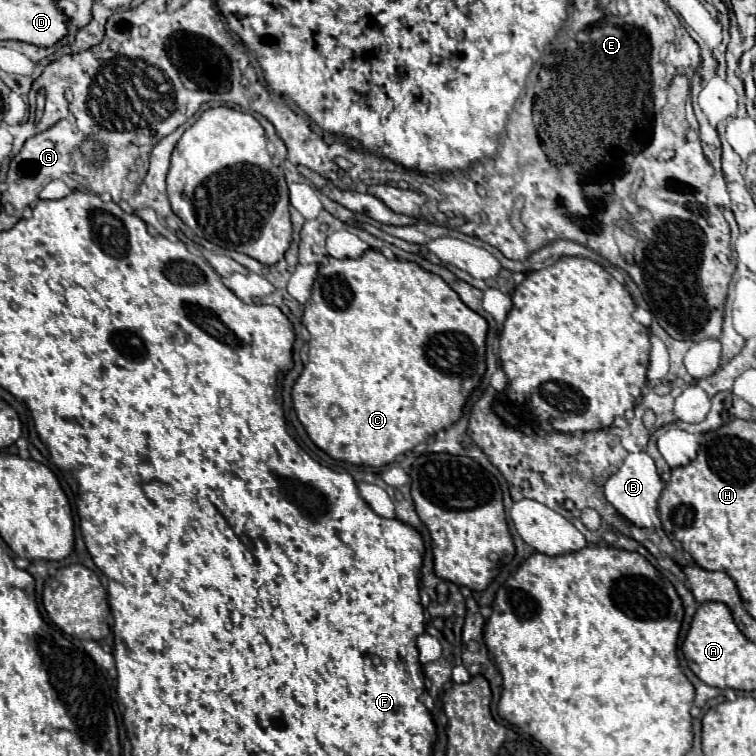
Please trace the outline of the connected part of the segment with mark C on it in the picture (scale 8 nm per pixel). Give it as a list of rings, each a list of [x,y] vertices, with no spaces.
[[[371,248],[359,258],[343,258],[343,260],[327,258],[327,264],[319,266],[311,302],[305,306],[305,312],[303,312],[303,324],[311,334],[309,360],[301,372],[301,376],[295,380],[295,386],[291,392],[293,406],[295,406],[299,422],[307,430],[309,438],[331,458],[343,460],[349,464],[381,468],[385,464],[391,464],[397,456],[413,450],[417,444],[427,442],[439,430],[447,430],[463,416],[463,406],[465,406],[467,398],[479,386],[479,382],[485,374],[485,336],[487,336],[485,318],[479,316],[477,312],[473,312],[471,308],[467,308],[461,302],[461,298],[457,296],[457,292],[453,288],[449,288],[449,284],[443,282],[443,278],[439,278],[437,274],[423,270],[415,262],[397,260],[397,258],[389,260],[381,252],[371,250]]]

